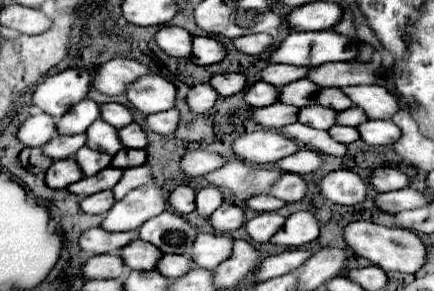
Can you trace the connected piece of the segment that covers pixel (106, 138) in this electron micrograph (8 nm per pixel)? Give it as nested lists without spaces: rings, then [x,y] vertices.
[[[97,119],[89,129],[87,129],[87,145],[97,151],[105,151],[109,155],[115,155],[123,145],[121,139],[117,137],[117,129],[113,125]]]

